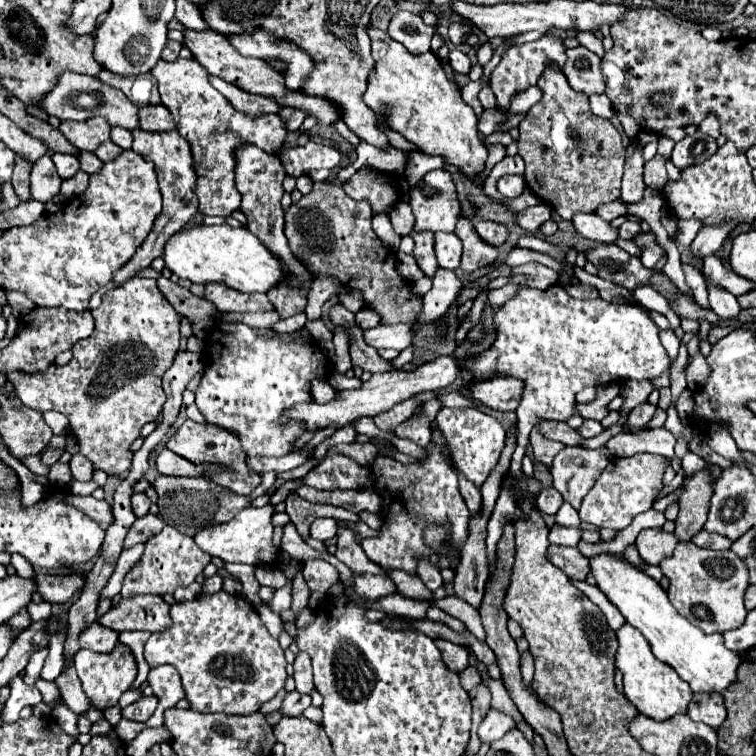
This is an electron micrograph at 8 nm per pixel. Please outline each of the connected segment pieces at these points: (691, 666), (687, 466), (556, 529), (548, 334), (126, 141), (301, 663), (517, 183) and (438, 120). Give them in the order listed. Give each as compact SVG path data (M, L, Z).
M601 553L589 563L597 585L607 595L607 599L623 613L629 625L643 633L653 649L653 655L659 661L671 665L695 693L723 693L737 679L741 657L723 645L723 637L719 633L707 635L699 627L691 625L685 617L681 617L657 581L633 565L613 559L611 553Z
M687 451L687 453L683 455L681 463L683 463L683 469L685 469L685 475L691 475L693 471L697 471L699 467L703 467L703 465L705 465L705 461L703 461L703 459L699 457L699 455L691 453L691 451Z
M583 523L579 527L563 527L563 525L553 525L551 531L549 531L549 541L555 543L555 545L569 545L569 547L575 547L575 543L581 539L585 527Z
M559 285L547 291L519 289L517 297L497 311L495 327L497 339L493 347L477 359L467 359L467 371L475 377L487 377L493 371L503 377L519 377L525 381L525 391L515 411L519 419L515 453L487 527L490 574L494 569L497 539L501 537L501 523L505 523L509 515L517 515L517 485L523 479L523 457L533 425L543 419L567 421L575 415L575 393L587 385L599 387L621 379L653 379L669 367L669 359L659 341L659 327L647 309L633 303L609 303L601 297L593 301L573 299Z
M111 127L111 141L113 141L115 145L119 145L121 149L131 149L133 137L131 137L131 131L129 131L129 129Z
M303 651L295 657L295 685L297 685L297 691L299 693L311 693L315 689L313 685L313 675L311 675L311 663L309 663L309 655L305 655Z
M505 175L499 179L497 189L503 197L519 197L527 189L527 185L525 185L525 179L519 175Z
M369 29L369 35L375 71L369 75L369 87L363 95L365 103L377 113L385 113L389 127L415 143L423 153L441 155L445 163L459 167L469 179L479 175L485 169L487 153L477 131L477 115L447 79L439 59L433 53L423 53L421 57L409 55L385 31Z

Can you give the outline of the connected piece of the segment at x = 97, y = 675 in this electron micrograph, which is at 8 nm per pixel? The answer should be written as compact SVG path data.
M117 645L115 651L111 651L109 655L97 655L89 649L81 649L75 655L75 671L77 671L77 677L81 679L81 687L83 687L85 695L89 697L91 705L99 711L105 711L105 709L117 705L121 693L129 687L129 683L135 681L137 663L125 645Z

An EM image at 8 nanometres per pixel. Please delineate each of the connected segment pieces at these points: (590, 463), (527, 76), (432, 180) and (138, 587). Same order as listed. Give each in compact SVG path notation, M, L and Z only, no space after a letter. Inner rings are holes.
M606 445L598 449L563 447L551 467L553 487L563 495L563 501L571 503L579 511L583 497L609 461L611 455Z
M545 35L533 43L523 43L523 45L513 45L505 51L505 55L501 57L499 65L493 69L491 77L489 77L489 87L493 89L495 93L495 99L497 99L497 107L507 111L511 107L511 97L525 91L527 87L531 85L537 85L539 77L543 75L543 71L551 65L559 67L563 71L563 65L567 61L567 55L565 55L565 45L563 45L563 39L559 37L551 37L551 35Z
M443 169L429 171L423 181L439 191L435 197L425 197L421 195L421 189L415 187L411 189L411 209L415 215L415 225L413 231L445 231L451 233L455 229L455 223L461 215L461 205L457 201L457 191L451 181L451 175Z
M165 525L159 535L149 539L149 543L145 543L143 559L137 567L133 567L127 573L121 595L131 597L131 595L141 595L141 593L153 593L153 595L173 593L177 587L193 583L195 577L207 567L209 561L211 561L211 557L197 547L193 537L181 535L177 529Z

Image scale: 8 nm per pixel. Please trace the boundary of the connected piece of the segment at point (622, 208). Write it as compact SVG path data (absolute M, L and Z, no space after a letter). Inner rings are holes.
M611 201L611 203L605 203L597 209L597 215L603 217L605 221L613 221L617 217L625 217L627 215L627 205L623 201Z

